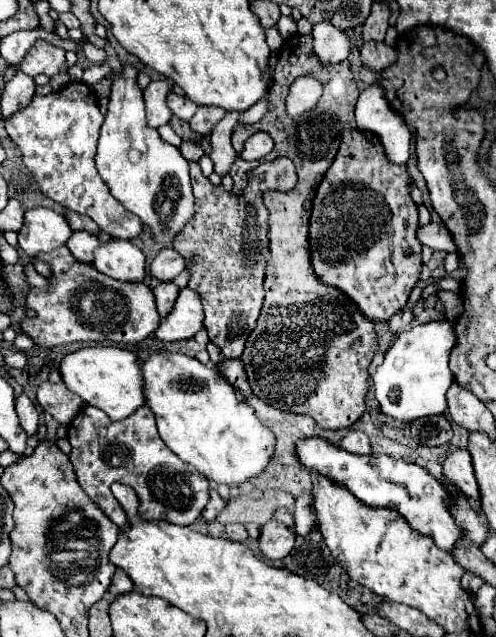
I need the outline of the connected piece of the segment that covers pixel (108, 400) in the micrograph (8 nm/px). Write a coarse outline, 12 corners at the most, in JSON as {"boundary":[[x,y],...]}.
{"boundary":[[83,347],[61,361],[63,383],[123,421],[145,405],[133,351]]}

